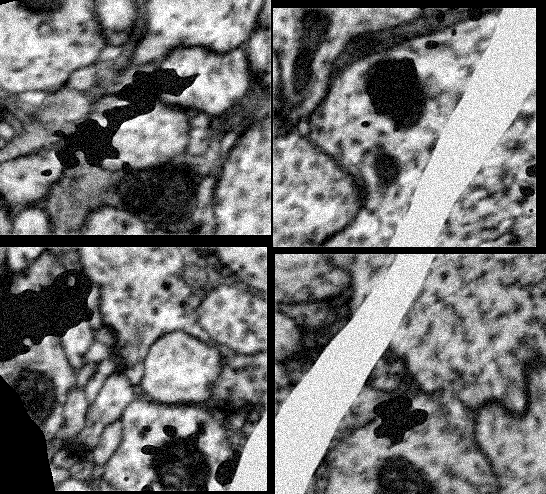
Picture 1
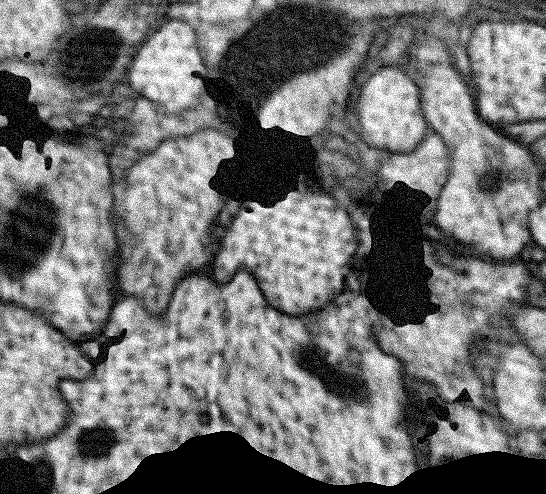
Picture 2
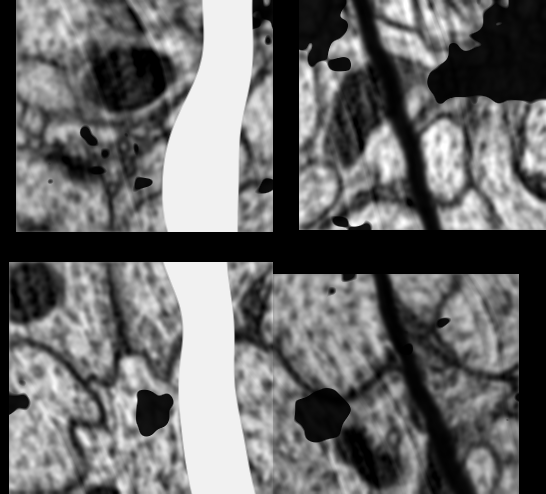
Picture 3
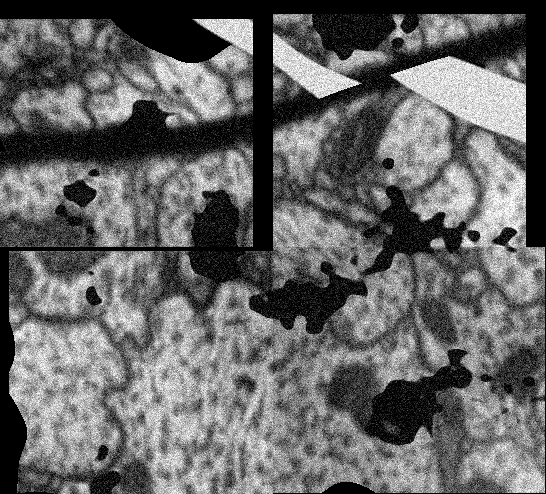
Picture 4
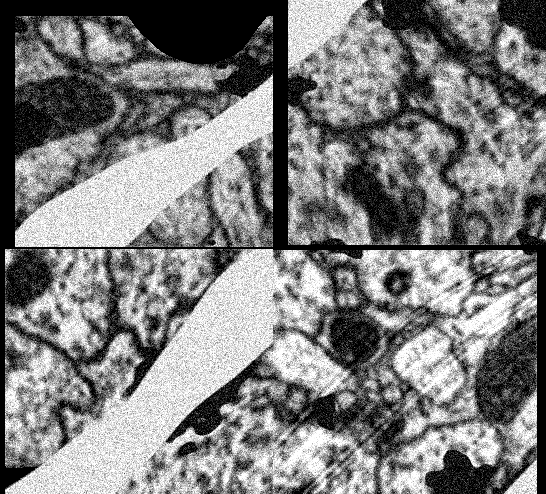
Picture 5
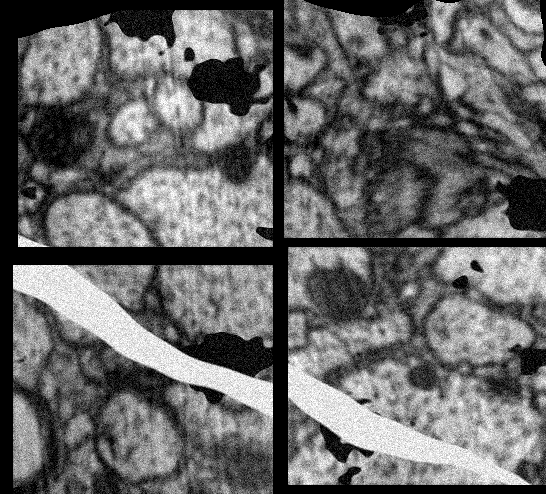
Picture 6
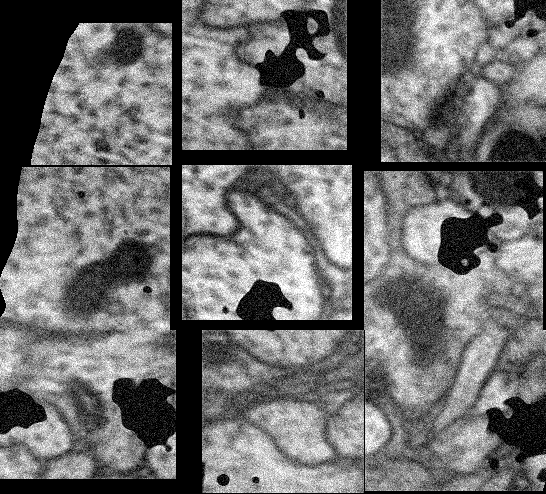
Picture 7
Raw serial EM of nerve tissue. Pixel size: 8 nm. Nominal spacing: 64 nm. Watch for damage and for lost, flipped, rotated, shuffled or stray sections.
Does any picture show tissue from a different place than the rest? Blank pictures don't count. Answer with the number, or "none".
6

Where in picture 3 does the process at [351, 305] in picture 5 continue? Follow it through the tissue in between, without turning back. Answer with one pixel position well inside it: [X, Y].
[121, 19]

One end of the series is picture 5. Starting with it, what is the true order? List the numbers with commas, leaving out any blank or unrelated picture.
5, 2, 3, 7, 4, 1

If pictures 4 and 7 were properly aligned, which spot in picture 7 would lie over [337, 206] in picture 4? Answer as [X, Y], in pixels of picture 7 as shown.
[343, 361]

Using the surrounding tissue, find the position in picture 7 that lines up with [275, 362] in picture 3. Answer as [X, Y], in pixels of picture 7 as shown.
[216, 224]

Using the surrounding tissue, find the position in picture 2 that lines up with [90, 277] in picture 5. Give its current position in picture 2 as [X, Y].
[92, 234]

